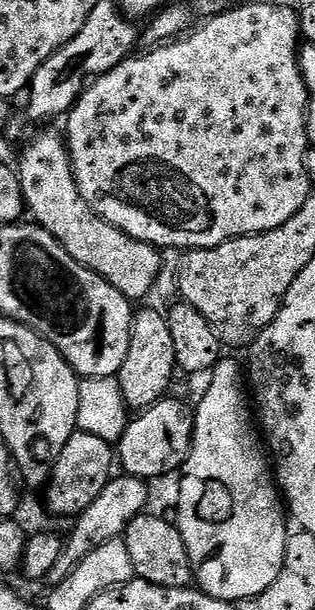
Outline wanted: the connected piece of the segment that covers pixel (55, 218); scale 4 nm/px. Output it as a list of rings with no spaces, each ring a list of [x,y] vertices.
[[[61,130],[46,131],[16,163],[18,179],[22,182],[22,198],[26,200],[26,211],[37,226],[42,227],[75,259],[88,269],[95,271],[108,281],[124,297],[131,301],[142,299],[158,283],[162,271],[159,248],[150,243],[128,237],[116,225],[106,223],[84,201],[78,191],[72,169],[70,151],[66,148],[66,137]]]

